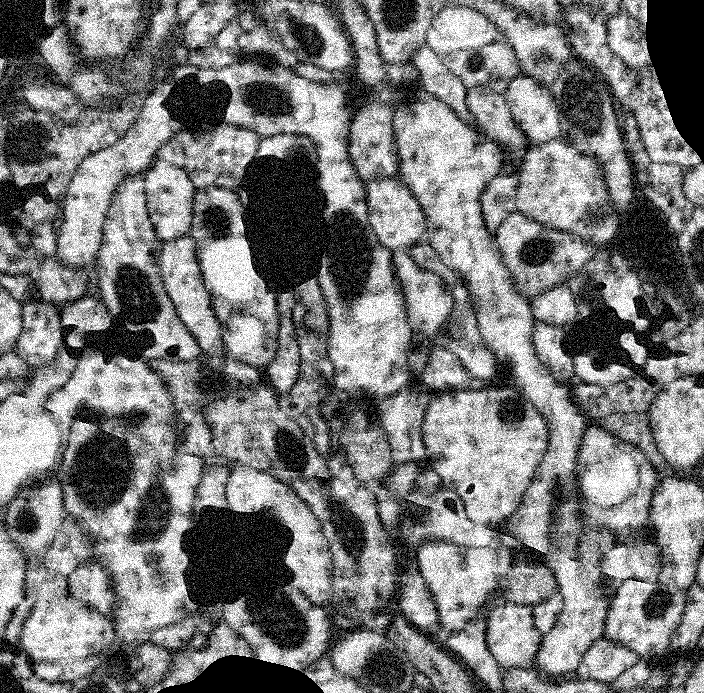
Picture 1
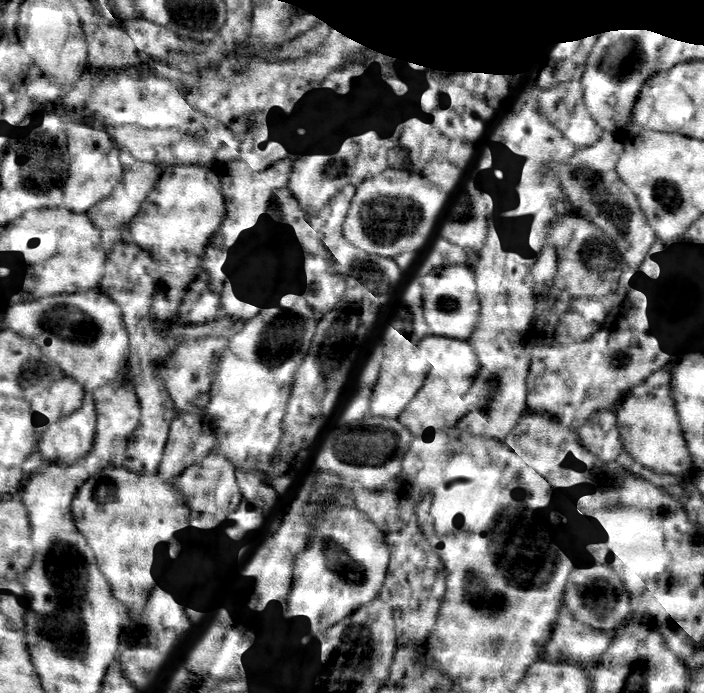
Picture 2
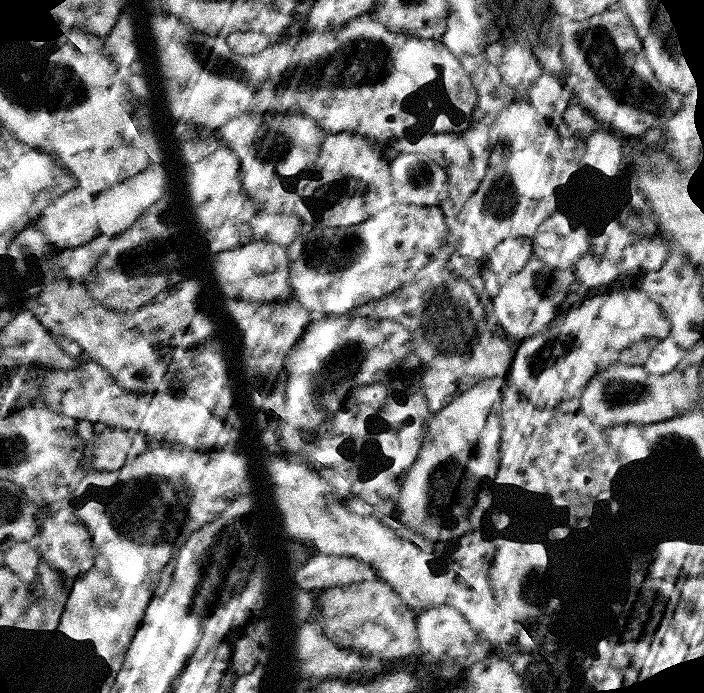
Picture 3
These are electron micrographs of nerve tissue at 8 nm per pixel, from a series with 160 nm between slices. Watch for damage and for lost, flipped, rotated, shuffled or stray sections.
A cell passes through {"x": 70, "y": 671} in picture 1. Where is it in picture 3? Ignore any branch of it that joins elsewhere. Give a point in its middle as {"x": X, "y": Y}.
{"x": 70, "y": 221}

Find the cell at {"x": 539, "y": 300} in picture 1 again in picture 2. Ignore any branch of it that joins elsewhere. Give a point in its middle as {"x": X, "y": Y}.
{"x": 59, "y": 399}

